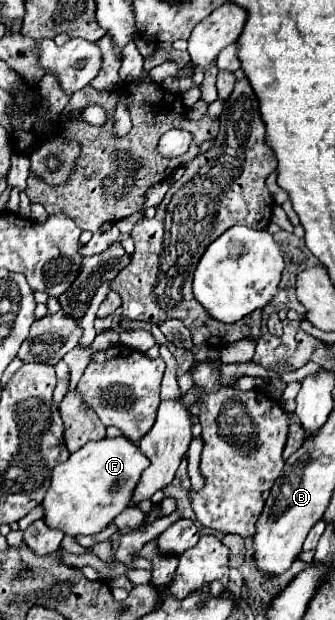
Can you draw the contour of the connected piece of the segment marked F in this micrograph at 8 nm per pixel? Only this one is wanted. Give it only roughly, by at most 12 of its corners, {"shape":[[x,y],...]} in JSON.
{"shape":[[127,438],[87,442],[51,470],[43,520],[97,534],[149,460]]}

